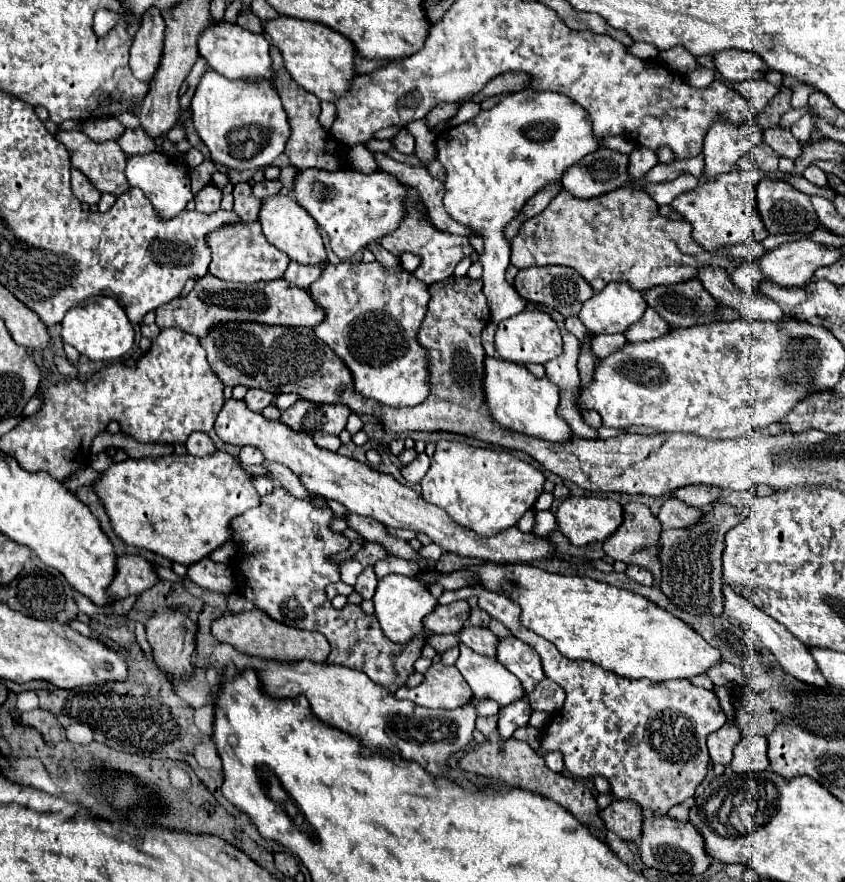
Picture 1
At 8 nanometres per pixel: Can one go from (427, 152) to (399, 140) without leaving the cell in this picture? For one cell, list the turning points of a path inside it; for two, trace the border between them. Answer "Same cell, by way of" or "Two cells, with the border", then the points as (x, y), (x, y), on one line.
Two cells, with the border (407, 127), (409, 129), (409, 132), (411, 132), (411, 134), (415, 137), (416, 140), (414, 154)

